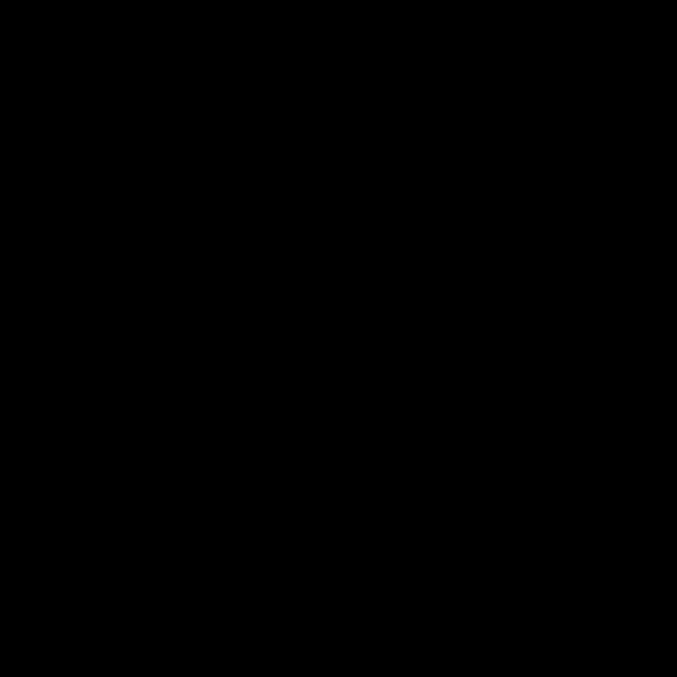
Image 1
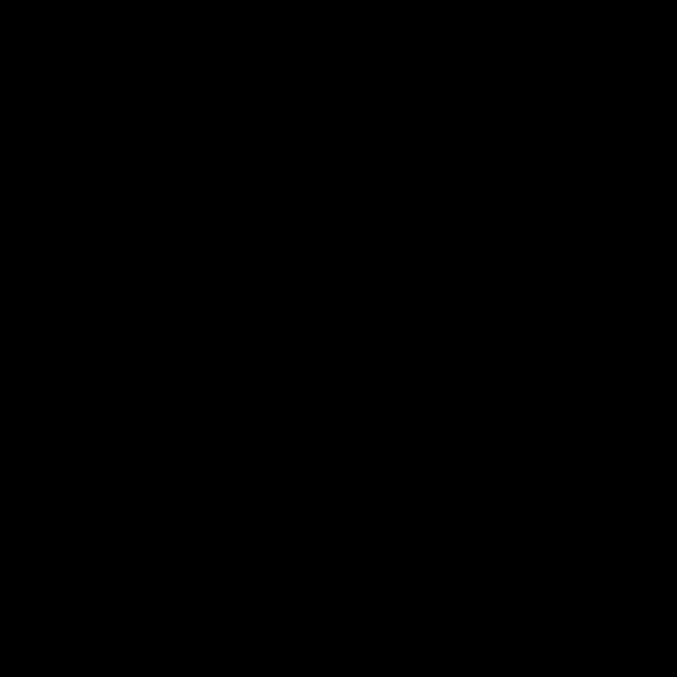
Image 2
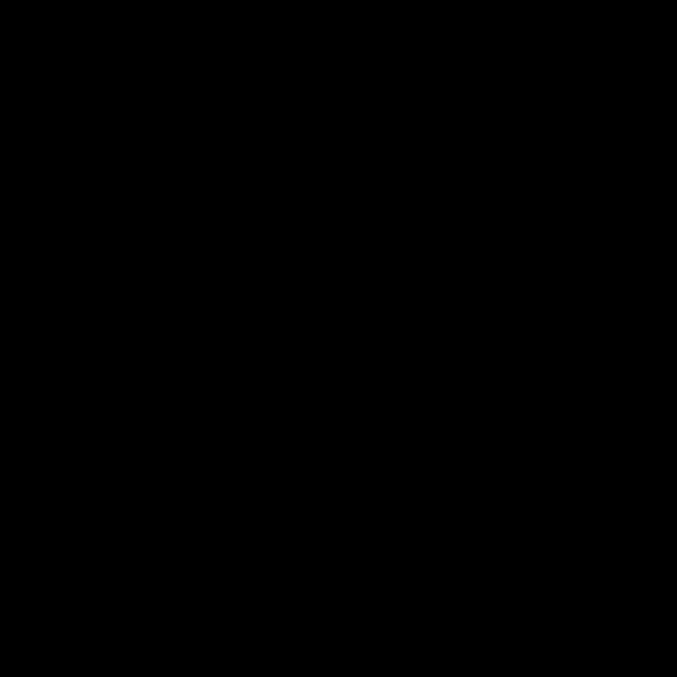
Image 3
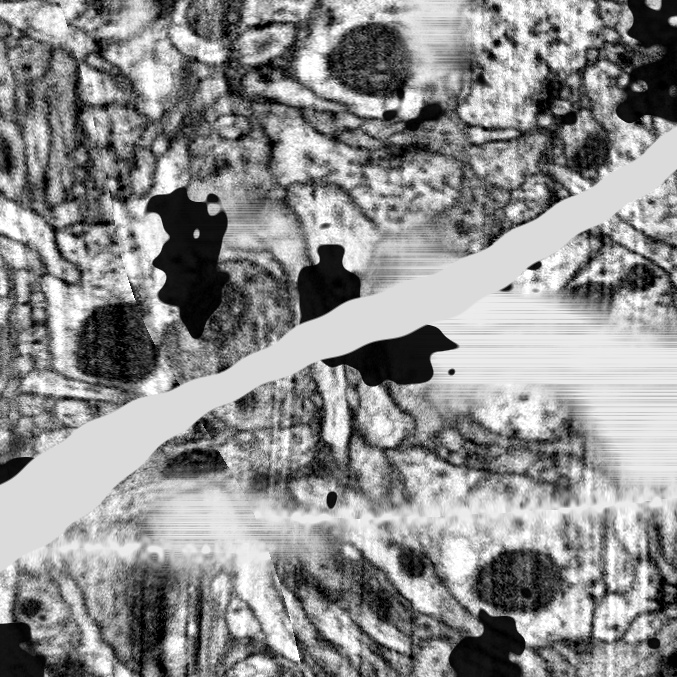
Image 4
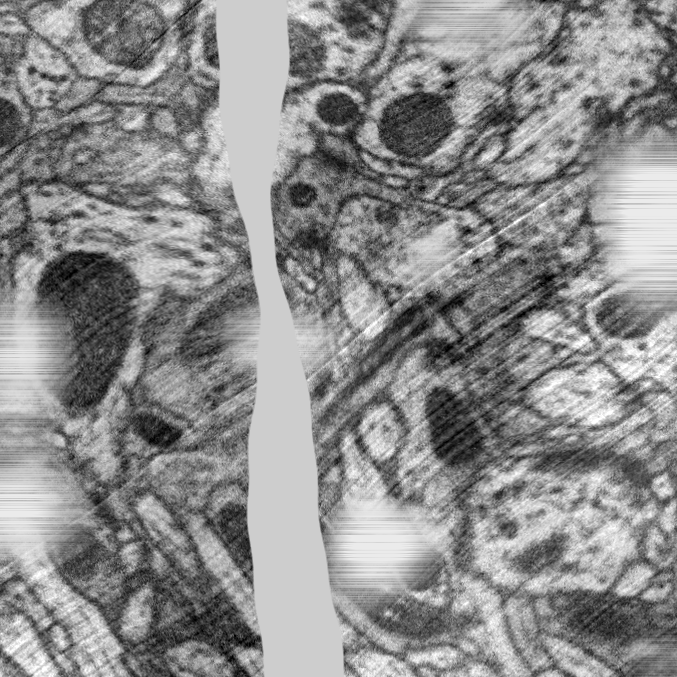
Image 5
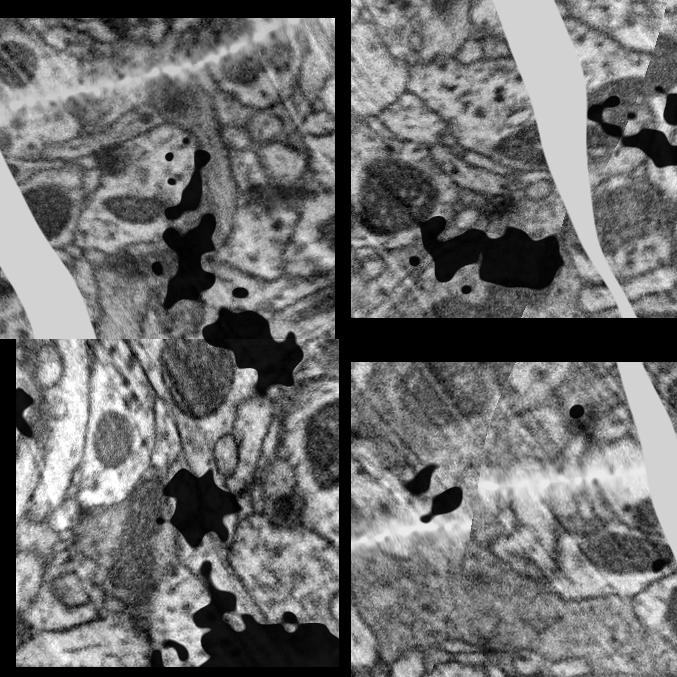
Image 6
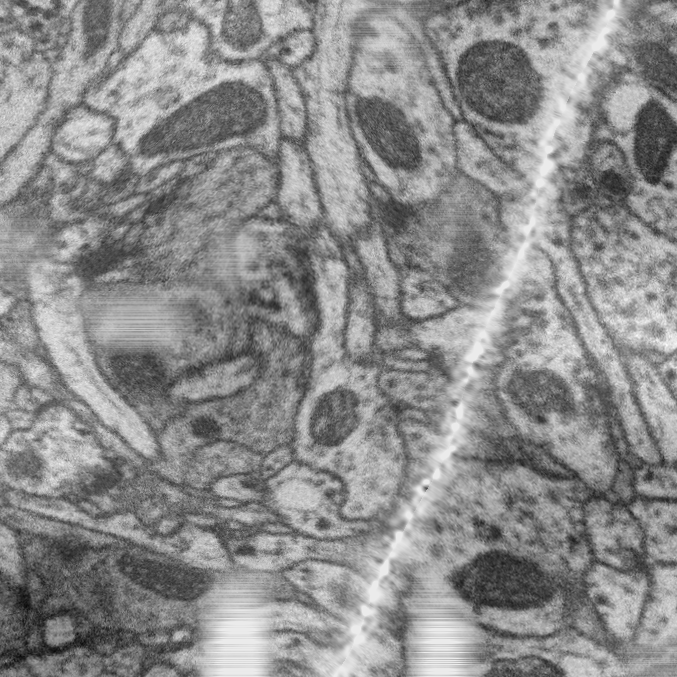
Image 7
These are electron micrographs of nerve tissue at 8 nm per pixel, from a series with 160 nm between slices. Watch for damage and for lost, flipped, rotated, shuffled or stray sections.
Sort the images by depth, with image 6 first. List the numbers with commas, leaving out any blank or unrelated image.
6, 7, 4, 5

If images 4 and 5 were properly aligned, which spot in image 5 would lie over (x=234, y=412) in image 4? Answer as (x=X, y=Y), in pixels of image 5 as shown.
(x=176, y=406)

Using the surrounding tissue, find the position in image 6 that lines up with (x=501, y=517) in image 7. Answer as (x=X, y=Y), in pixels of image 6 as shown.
(x=185, y=158)

